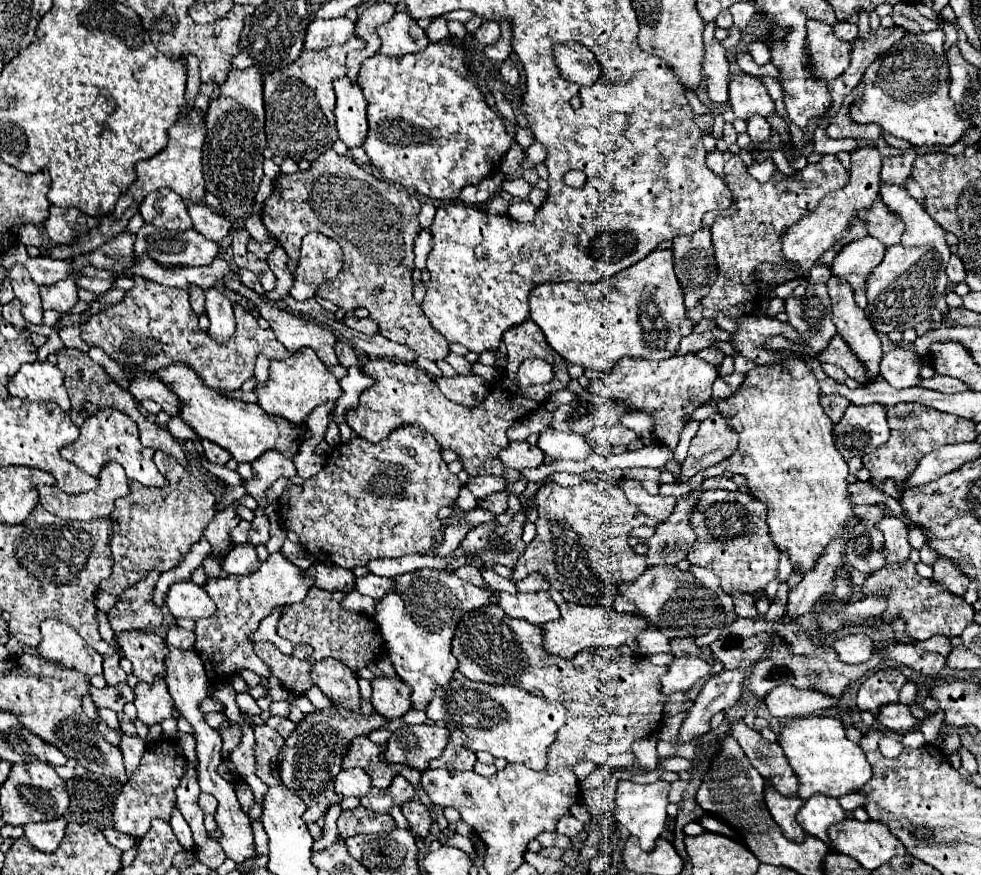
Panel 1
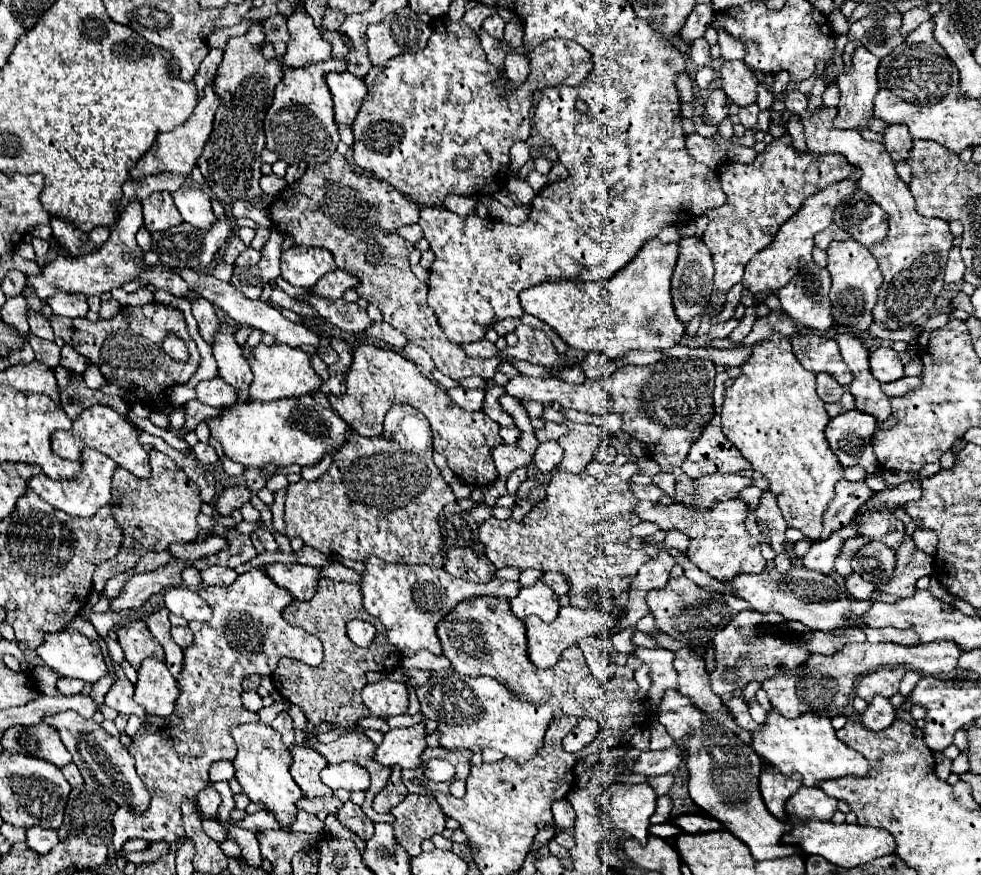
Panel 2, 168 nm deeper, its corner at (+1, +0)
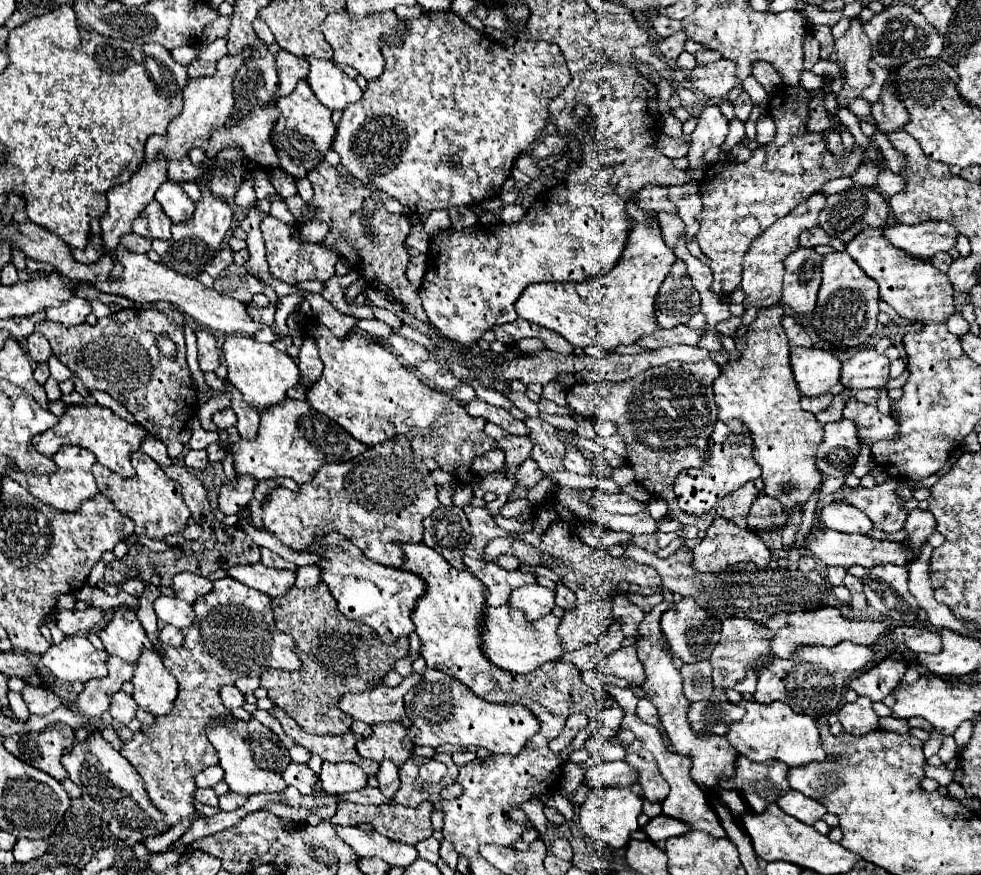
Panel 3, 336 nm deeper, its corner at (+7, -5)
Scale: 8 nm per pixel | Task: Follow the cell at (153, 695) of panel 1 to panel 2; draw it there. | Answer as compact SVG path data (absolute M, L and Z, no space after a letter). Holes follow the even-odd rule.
M147 658L141 668L139 668L139 680L135 684L135 702L139 706L143 706L149 714L153 716L169 716L175 708L175 700L177 700L177 682L173 680L173 676L169 674L165 662L161 660L155 660L155 658Z

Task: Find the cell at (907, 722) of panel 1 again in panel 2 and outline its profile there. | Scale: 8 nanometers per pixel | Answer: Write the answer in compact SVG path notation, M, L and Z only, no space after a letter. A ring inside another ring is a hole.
M883 696L873 698L869 708L861 716L863 716L861 718L863 726L867 726L869 730L875 730L875 732L891 726L895 722L895 718L897 718L895 706L889 702L889 698L883 698Z

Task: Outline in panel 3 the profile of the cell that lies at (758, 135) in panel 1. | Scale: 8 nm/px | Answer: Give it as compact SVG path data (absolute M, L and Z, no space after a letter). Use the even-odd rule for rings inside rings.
M741 93L741 95L735 99L733 107L735 107L735 115L737 115L741 121L747 121L747 117L749 117L749 113L751 113L751 109L753 109L753 103L751 103L751 99L749 99L747 93Z

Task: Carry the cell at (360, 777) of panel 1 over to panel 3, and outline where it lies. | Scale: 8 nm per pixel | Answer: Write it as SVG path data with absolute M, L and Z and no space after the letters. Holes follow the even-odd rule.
M323 763L323 791L329 795L359 791L367 785L367 775L355 763Z

